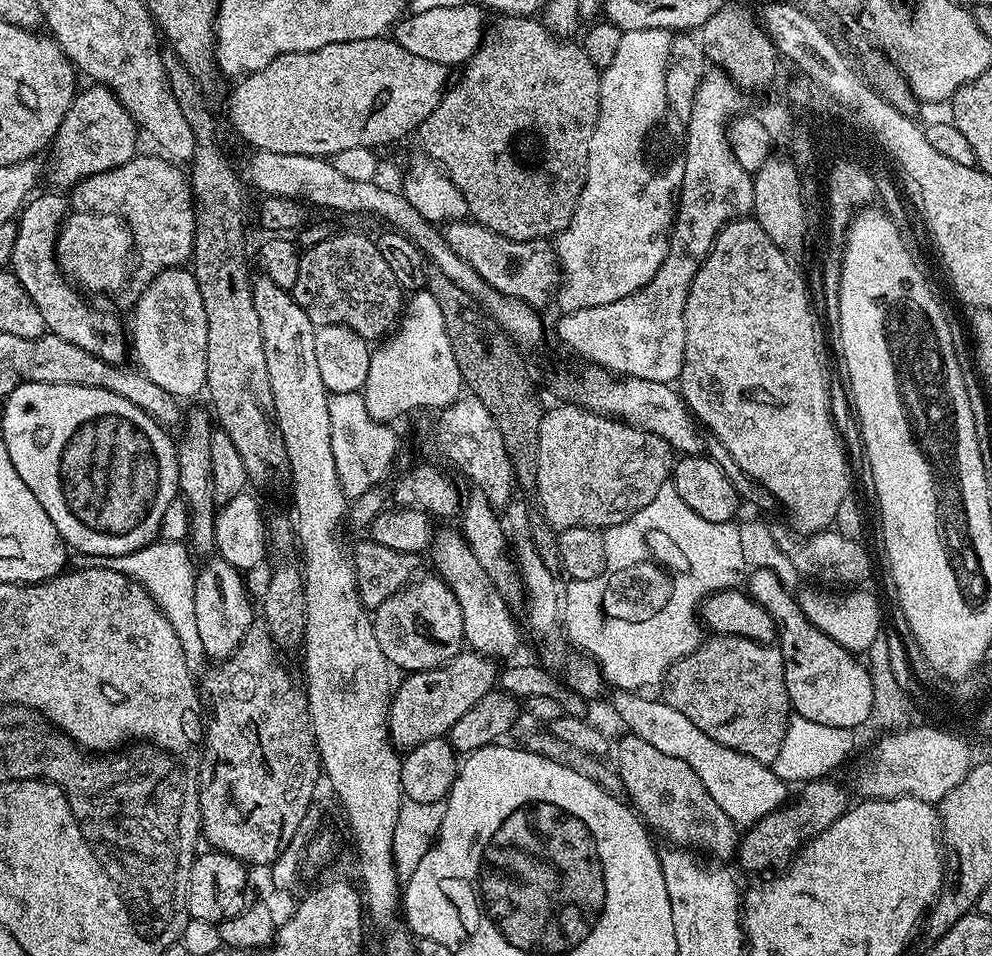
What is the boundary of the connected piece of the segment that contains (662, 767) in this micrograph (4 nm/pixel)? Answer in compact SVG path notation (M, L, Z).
M624 734L617 744L615 741L614 752L615 748L614 771L620 777L620 788L629 796L627 799L636 815L657 837L659 837L658 835L665 836L668 839L665 841L672 846L695 850L697 853L707 854L709 857L717 856L717 858L712 858L720 862L728 862L724 860L730 859L731 856L733 859L737 855L738 826L726 814L726 810L722 810L722 806L718 806L718 802L714 802L714 798L710 798L710 794L706 794L706 786L702 786L702 778L698 778L698 774L694 774L694 770L690 770L690 766L686 766L686 762L682 762L678 758L670 758L670 754L662 754L662 750L650 746L650 742L642 742L642 738L631 734Z

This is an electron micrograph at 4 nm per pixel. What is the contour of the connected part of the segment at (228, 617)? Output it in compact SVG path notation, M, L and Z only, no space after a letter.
M220 557L210 559L195 575L195 617L207 659L223 662L233 655L246 630L255 623L256 610L250 606L252 600L246 591L243 573Z

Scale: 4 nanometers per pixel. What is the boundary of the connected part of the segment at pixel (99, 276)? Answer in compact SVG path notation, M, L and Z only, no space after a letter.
M73 211L61 224L56 236L56 262L61 272L77 289L85 293L119 293L120 287L129 278L133 252L132 236L127 226L110 214Z

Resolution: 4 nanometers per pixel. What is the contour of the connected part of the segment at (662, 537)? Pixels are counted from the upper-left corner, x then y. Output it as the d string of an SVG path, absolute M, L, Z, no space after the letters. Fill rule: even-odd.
M669 482L654 494L654 498L642 510L638 510L626 522L615 524L613 528L603 529L604 545L606 546L606 562L602 574L598 578L589 580L568 580L565 588L562 588L562 632L566 637L572 639L572 644L583 655L593 659L600 666L600 673L604 675L605 681L616 690L648 690L651 684L659 685L666 673L668 667L674 662L678 662L682 657L688 656L694 649L699 648L702 643L700 636L701 625L698 623L698 609L701 601L707 599L714 592L735 589L740 583L746 572L746 565L742 556L741 539L739 530L735 523L732 522L706 522L706 518L694 514L682 498L674 490L674 486Z

